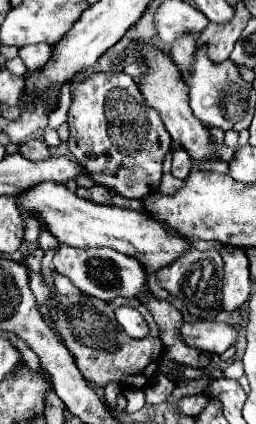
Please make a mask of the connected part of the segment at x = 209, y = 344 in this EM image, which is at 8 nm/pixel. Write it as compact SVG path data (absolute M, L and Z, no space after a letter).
M197 321L197 323L183 323L183 341L191 347L201 351L221 355L237 341L237 331L227 323L215 321Z

